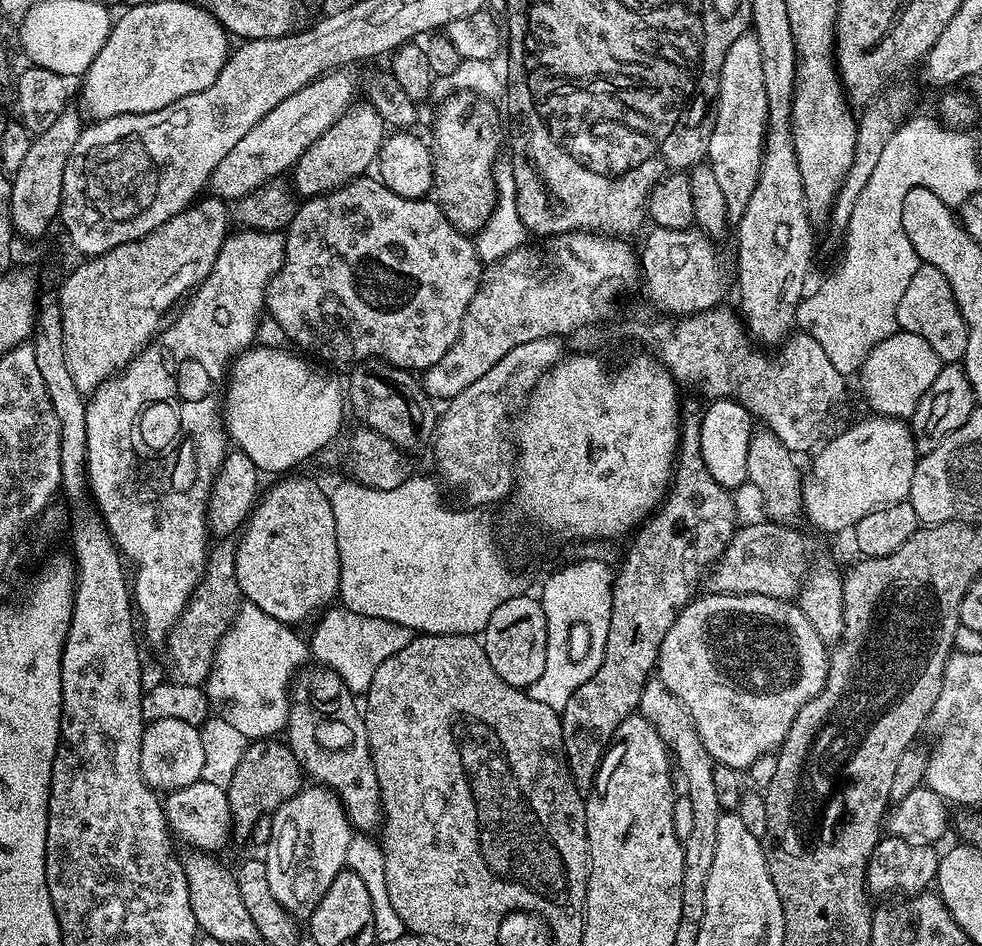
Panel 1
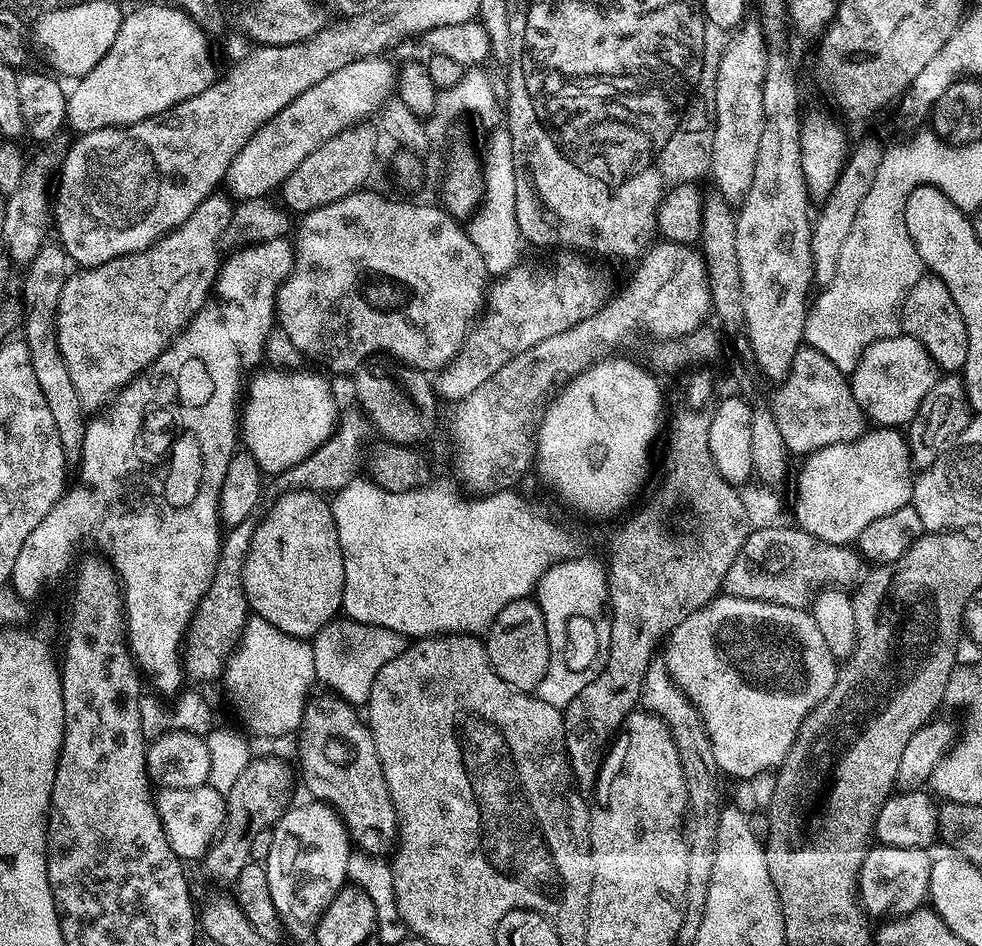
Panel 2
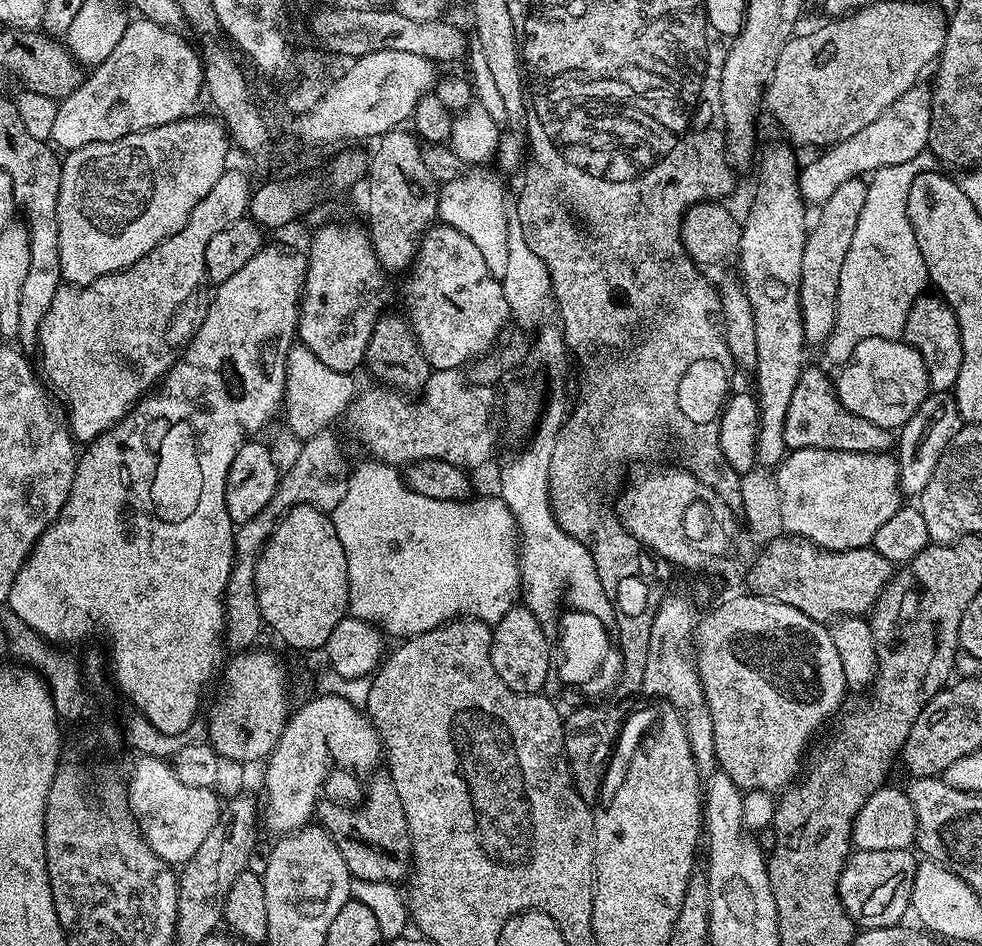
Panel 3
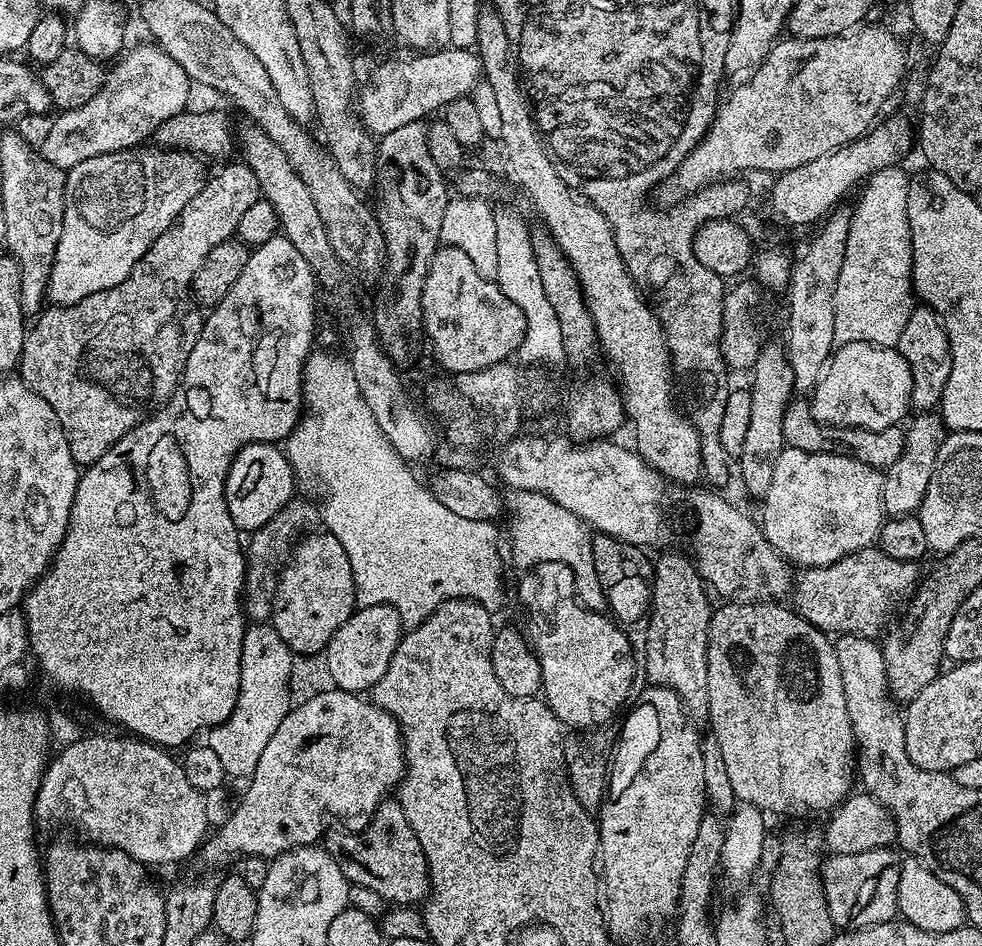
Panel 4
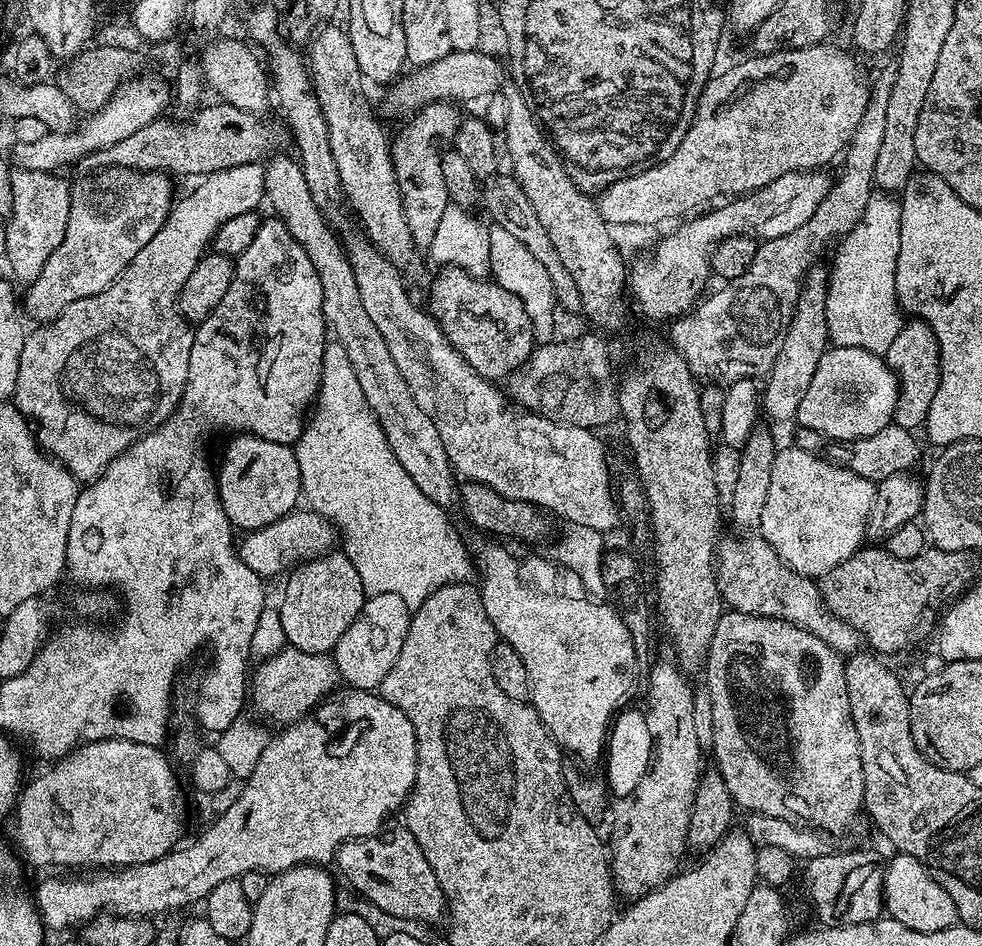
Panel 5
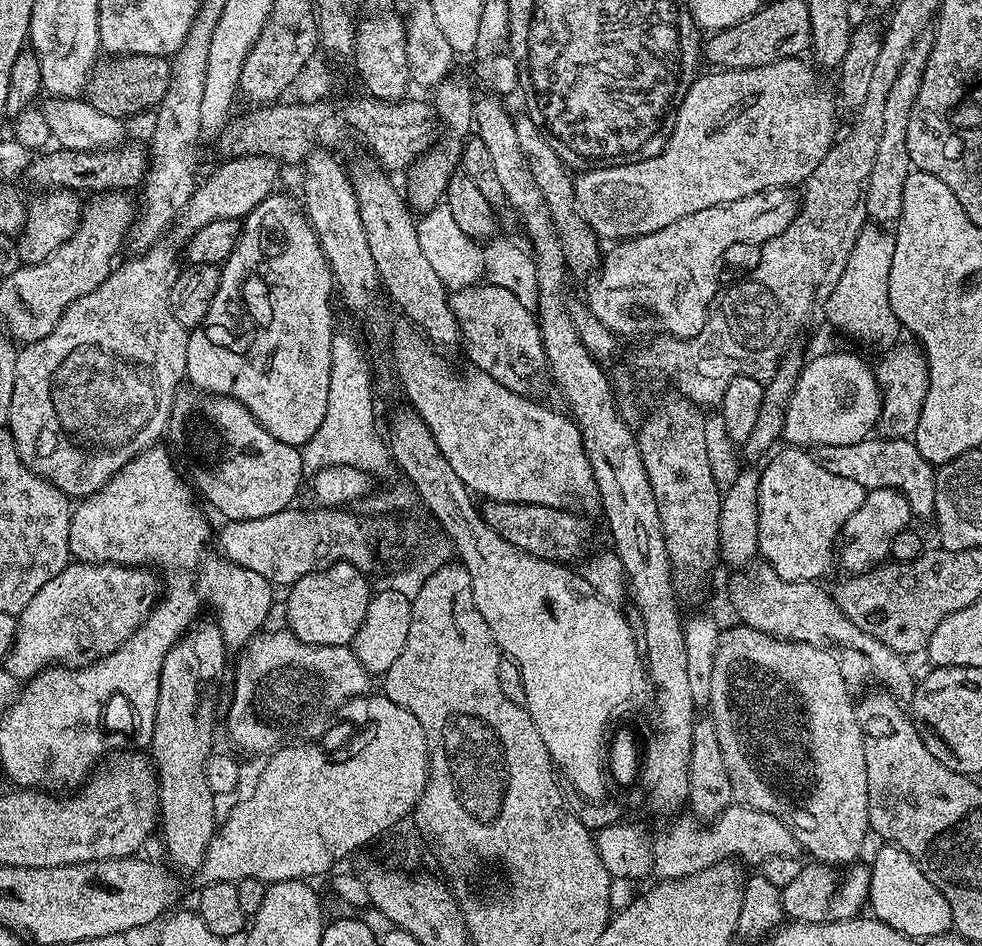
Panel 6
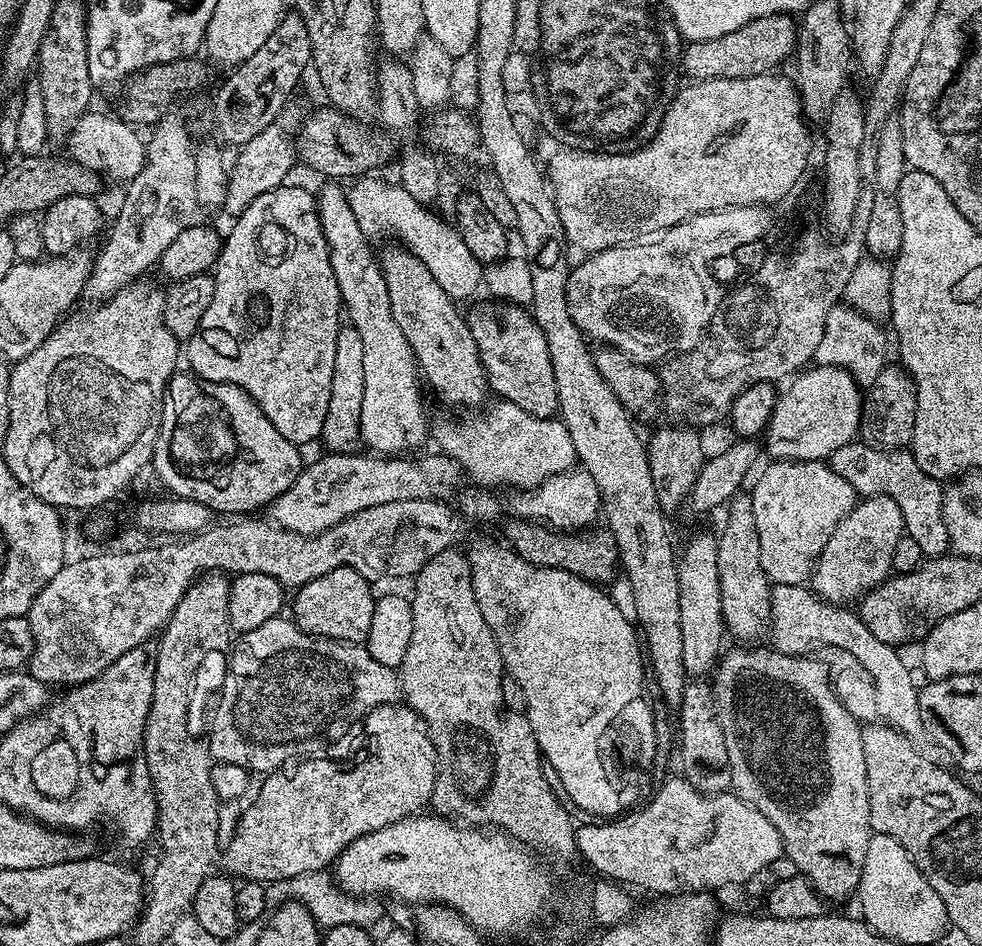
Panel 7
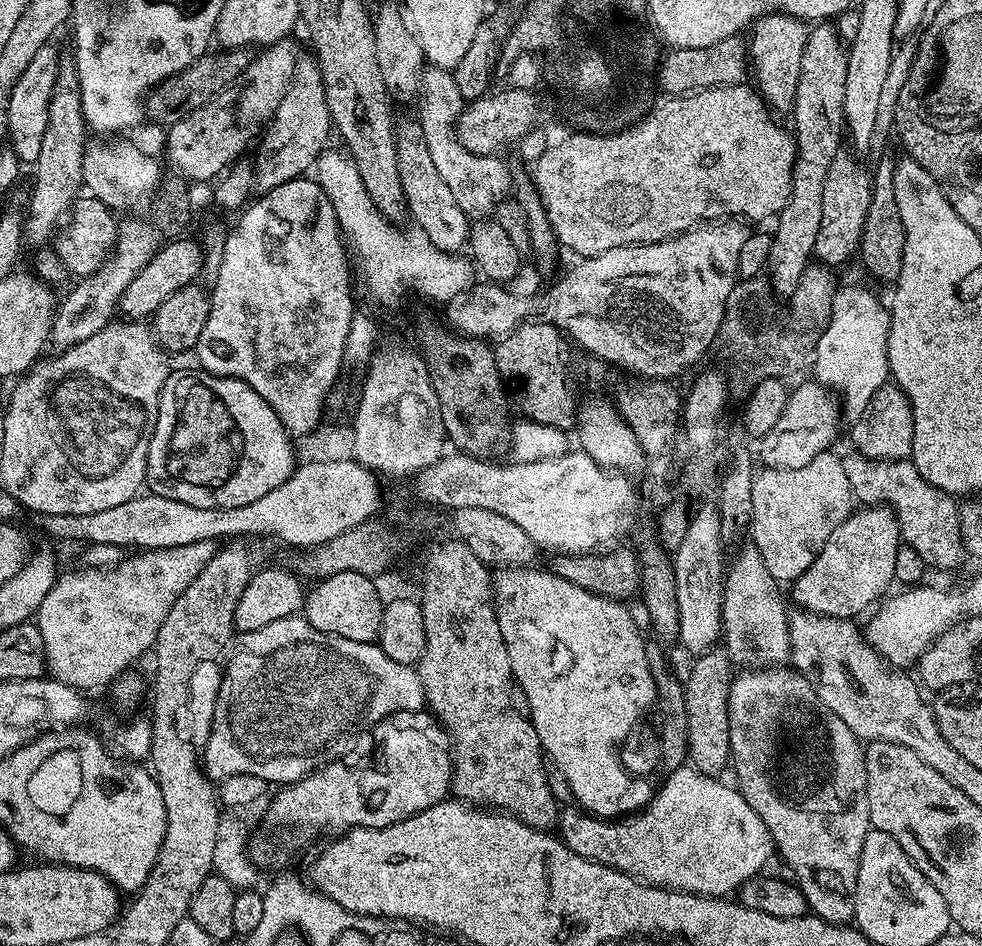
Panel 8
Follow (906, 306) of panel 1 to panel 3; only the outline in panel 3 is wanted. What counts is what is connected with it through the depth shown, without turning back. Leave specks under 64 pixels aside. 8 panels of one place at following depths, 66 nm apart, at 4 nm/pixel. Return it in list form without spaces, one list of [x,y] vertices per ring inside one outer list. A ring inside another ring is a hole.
[[[921,294],[910,306],[902,339],[922,358],[932,392],[946,392],[956,387],[958,370],[962,370],[962,334],[954,310],[939,295]]]

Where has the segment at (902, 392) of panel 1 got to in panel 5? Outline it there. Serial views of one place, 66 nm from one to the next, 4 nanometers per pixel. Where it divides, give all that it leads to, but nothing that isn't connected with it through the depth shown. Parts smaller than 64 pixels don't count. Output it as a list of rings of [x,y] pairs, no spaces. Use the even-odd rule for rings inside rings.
[[[846,346],[829,347],[814,370],[814,379],[806,386],[806,395],[798,405],[795,423],[822,434],[828,442],[864,440],[884,431],[893,423],[900,387],[883,355]]]

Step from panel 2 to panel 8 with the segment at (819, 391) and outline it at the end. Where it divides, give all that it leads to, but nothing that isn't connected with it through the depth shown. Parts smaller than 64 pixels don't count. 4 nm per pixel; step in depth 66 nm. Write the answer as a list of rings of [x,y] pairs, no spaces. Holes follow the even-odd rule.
[[[859,454],[843,457],[846,478],[850,478],[853,497],[864,506],[891,508],[900,527],[900,539],[910,545],[929,569],[956,568],[966,560],[960,510],[949,492],[930,486],[911,459],[871,460]]]

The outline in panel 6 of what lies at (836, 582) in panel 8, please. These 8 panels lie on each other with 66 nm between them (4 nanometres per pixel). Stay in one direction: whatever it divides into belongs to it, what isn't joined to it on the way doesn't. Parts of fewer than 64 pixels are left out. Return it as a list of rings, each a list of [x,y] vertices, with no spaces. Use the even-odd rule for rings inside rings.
[[[874,488],[865,495],[862,506],[850,514],[844,523],[842,539],[838,544],[838,564],[848,574],[869,572],[891,557],[894,538],[902,534],[913,523],[910,502],[893,488]]]

